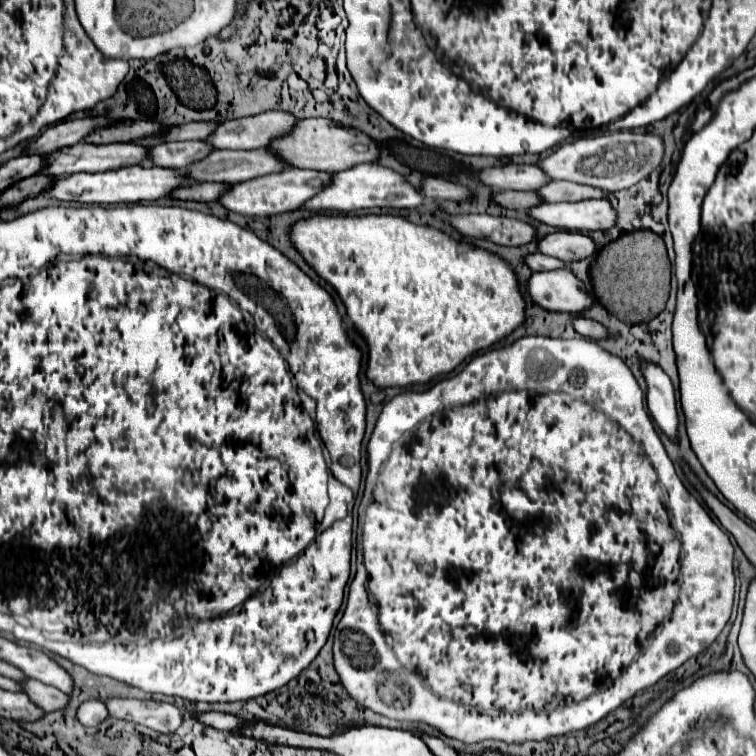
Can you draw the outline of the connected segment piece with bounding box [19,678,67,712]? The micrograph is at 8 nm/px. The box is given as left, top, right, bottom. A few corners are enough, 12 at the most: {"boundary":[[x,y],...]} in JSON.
{"boundary":[[33,678],[21,680],[29,700],[45,712],[67,704],[67,694]]}

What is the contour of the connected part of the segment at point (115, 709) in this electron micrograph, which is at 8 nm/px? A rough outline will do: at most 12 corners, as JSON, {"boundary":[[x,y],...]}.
{"boundary":[[105,698],[109,716],[171,734],[177,706],[157,700]]}

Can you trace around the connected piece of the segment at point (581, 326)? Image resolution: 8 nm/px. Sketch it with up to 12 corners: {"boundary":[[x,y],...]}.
{"boundary":[[585,316],[573,318],[577,334],[591,340],[607,336],[599,322]]}

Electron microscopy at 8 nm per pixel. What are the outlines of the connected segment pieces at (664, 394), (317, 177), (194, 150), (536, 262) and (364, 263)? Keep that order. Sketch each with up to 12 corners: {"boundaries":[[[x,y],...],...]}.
{"boundaries":[[[641,360],[647,406],[657,426],[675,440],[677,408],[669,376]],[[289,168],[231,184],[217,202],[243,216],[297,210],[329,172]],[[167,142],[149,150],[147,164],[183,170],[207,156],[197,142]],[[539,252],[527,254],[523,260],[531,270],[565,268],[561,260]],[[311,216],[379,388],[523,322],[501,258],[399,216]]]}

